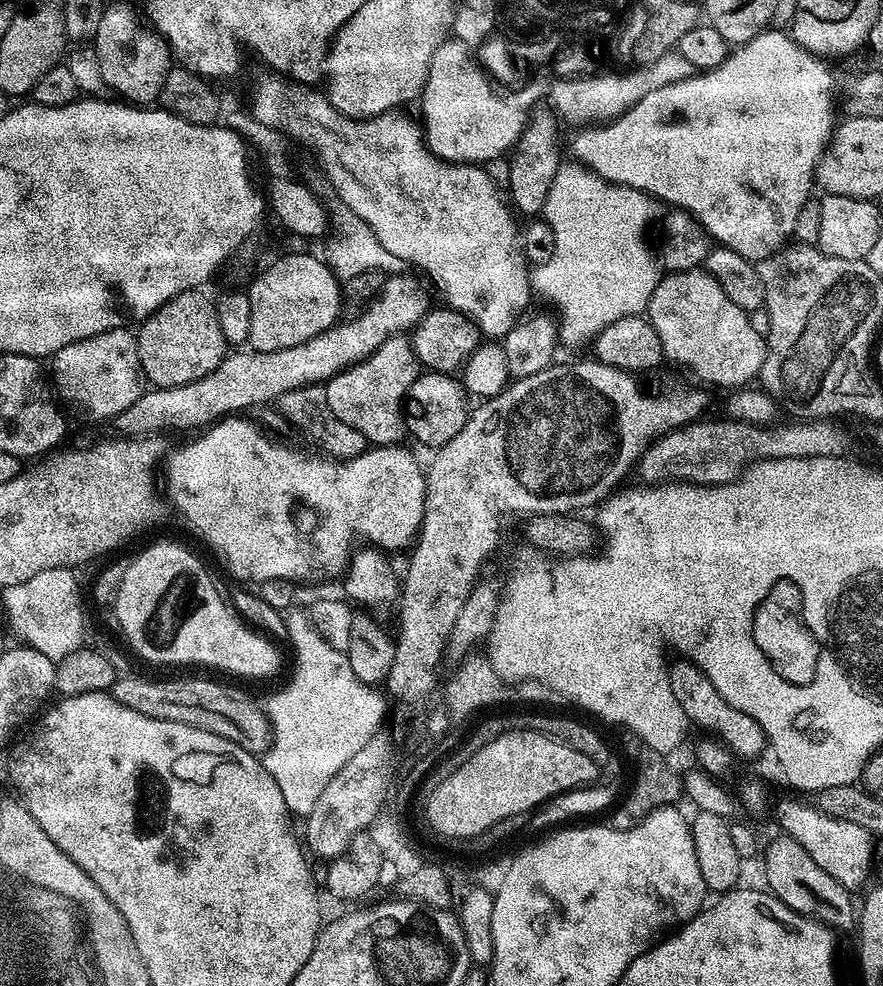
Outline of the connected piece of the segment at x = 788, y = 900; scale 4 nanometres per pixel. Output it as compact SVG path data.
M783 834L777 835L777 840L772 841L764 852L764 880L767 891L777 896L790 910L807 916L810 920L835 930L837 933L848 932L857 927L858 908L852 905L853 893L841 886L834 877L826 874L794 838Z

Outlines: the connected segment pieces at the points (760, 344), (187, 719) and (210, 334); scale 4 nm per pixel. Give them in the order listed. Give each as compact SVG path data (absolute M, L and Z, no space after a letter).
M700 268L688 272L669 272L658 282L646 309L646 318L658 334L658 342L664 351L665 361L673 360L688 372L693 372L704 384L713 384L723 390L739 390L757 379L768 353L765 337L759 336L750 326L748 313L743 312L730 298L726 298L722 286L714 282L710 273Z
M132 676L129 680L118 678L112 683L110 695L122 706L138 710L138 714L201 728L210 734L218 734L222 738L232 740L253 754L263 753L270 743L267 715L244 700L222 699L217 694L216 688L208 688L208 678L198 680L143 680L140 676Z
M185 290L176 295L173 300L167 300L161 308L152 313L147 320L139 325L140 332L136 336L140 370L145 381L157 388L176 387L194 382L210 374L226 355L226 345L222 338L222 326L218 326L216 305L207 300L200 290Z

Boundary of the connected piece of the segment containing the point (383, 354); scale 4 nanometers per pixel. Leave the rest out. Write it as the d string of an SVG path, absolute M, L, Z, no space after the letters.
M404 334L391 336L363 360L327 381L323 385L326 400L335 417L342 418L347 425L364 434L369 445L396 446L406 436L402 415L404 395L420 377L421 371L422 365L414 354L411 339Z

